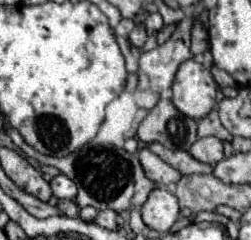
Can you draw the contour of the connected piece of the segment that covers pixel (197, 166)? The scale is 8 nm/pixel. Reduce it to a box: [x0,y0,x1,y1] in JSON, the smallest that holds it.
[148,143,212,175]

